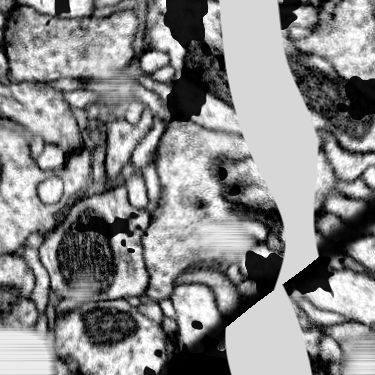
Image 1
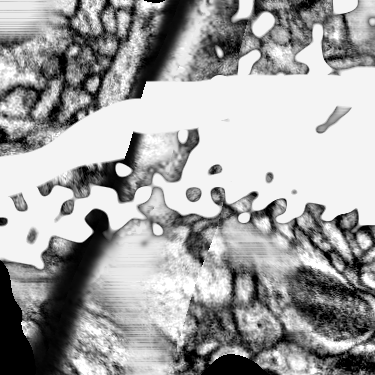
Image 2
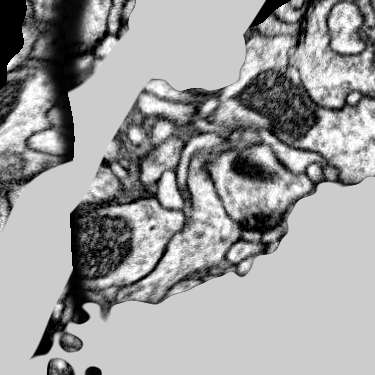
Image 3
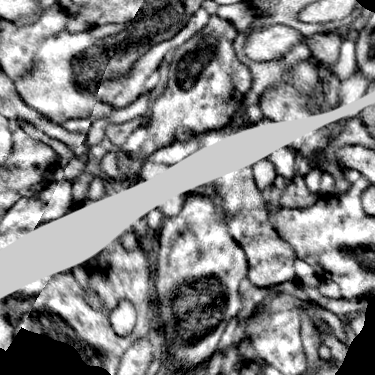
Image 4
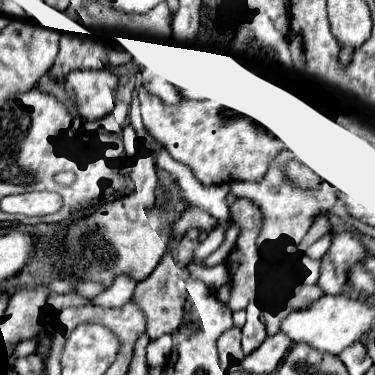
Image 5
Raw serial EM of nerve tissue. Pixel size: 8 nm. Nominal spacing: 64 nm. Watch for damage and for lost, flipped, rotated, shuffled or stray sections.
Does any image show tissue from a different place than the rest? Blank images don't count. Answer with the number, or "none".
2

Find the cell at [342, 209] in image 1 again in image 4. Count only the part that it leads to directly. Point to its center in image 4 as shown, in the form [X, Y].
[240, 14]

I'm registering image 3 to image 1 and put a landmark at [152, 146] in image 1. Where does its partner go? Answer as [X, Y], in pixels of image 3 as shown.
[177, 166]

